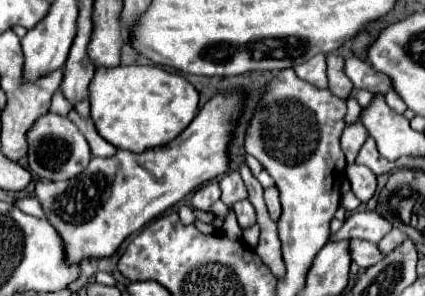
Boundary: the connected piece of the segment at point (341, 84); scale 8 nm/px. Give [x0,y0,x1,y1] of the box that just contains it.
[326,55,352,99]

